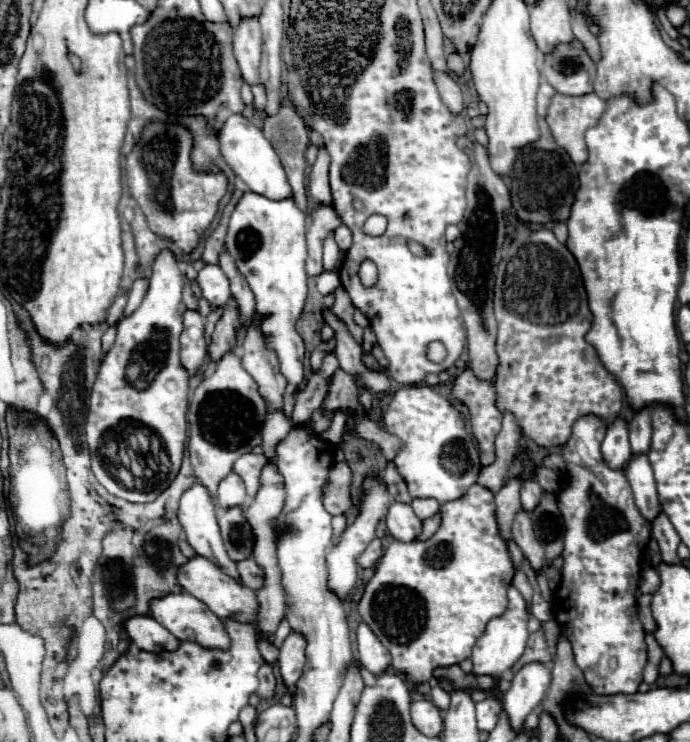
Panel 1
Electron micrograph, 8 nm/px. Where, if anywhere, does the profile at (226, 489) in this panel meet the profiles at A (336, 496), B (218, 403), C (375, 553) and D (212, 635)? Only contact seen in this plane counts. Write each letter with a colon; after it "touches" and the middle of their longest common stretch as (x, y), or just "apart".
A: apart
B: touches (221, 481)
C: apart
D: apart

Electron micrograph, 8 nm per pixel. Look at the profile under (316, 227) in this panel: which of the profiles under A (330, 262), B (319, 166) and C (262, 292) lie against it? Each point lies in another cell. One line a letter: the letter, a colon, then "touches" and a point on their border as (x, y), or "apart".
A: touches (322, 250)
B: touches (323, 203)
C: touches (306, 245)

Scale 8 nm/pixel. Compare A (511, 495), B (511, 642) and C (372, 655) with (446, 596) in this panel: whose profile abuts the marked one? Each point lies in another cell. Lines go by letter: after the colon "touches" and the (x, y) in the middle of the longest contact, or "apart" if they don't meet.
A: touches (497, 520)
B: touches (490, 619)
C: touches (380, 641)

